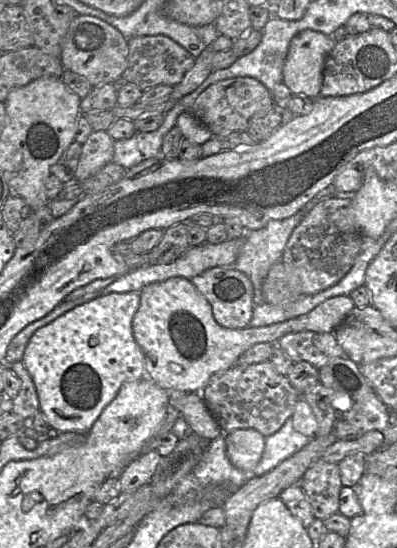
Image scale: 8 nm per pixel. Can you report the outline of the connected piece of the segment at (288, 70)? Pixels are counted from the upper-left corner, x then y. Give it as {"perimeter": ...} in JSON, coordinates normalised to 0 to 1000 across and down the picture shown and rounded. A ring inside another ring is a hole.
{"perimeter":[[[771,53],[743,64],[713,120],[710,151],[741,173],[801,179],[819,111],[841,84],[844,77],[831,66],[796,55]]]}

